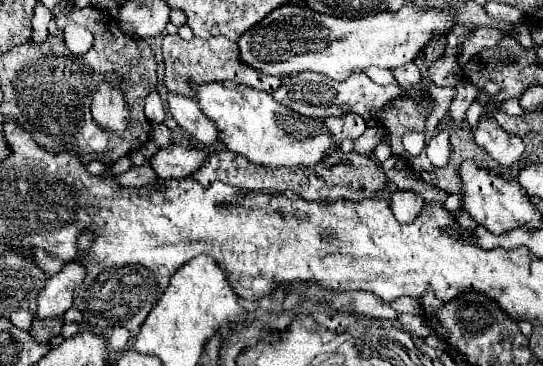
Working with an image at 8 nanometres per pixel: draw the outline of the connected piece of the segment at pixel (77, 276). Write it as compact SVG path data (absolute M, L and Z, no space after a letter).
M69 263L61 273L49 277L45 287L37 293L37 319L63 315L73 305L73 291L83 277L85 271L77 263Z

